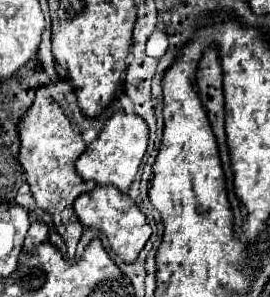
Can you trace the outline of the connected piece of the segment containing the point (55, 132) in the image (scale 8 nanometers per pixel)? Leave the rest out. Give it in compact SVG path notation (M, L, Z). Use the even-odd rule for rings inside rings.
M52 97L34 99L34 103L28 107L22 121L18 123L18 135L20 135L20 151L22 151L18 161L26 171L32 195L36 203L52 215L56 231L66 241L68 257L74 257L76 243L82 235L82 225L72 205L78 195L94 189L92 181L82 181L82 177L76 173L76 167L74 167L76 159L86 149L86 143L82 141L80 131L76 131L76 127L70 123L66 113Z

